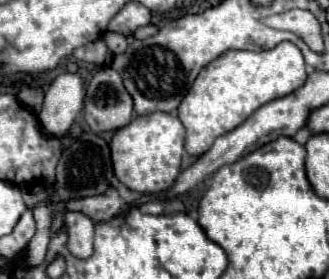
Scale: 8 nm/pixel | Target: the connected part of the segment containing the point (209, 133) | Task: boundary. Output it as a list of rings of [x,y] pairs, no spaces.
[[[282,42],[272,50],[244,52],[230,50],[202,68],[190,92],[178,106],[178,118],[186,128],[186,152],[202,156],[214,140],[240,126],[254,110],[274,98],[282,98],[298,90],[306,80],[306,64],[302,52],[292,42]]]

